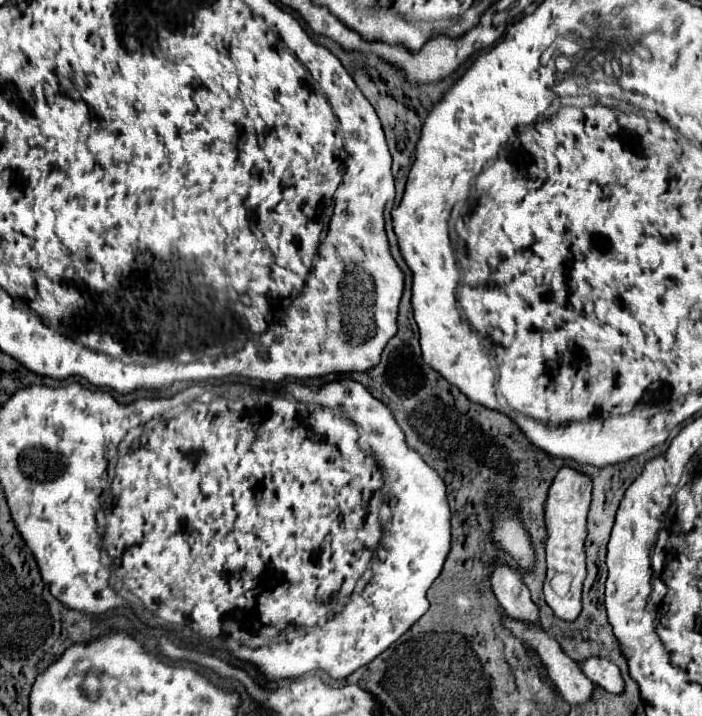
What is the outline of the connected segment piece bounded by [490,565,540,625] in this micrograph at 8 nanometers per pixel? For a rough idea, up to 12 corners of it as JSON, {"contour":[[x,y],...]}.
{"contour":[[506,565],[490,577],[506,615],[540,623],[522,577]]}

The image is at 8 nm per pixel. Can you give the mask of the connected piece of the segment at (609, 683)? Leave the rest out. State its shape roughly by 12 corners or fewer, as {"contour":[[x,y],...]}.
{"contour":[[590,657],[578,663],[582,673],[610,693],[624,687],[610,659]]}

